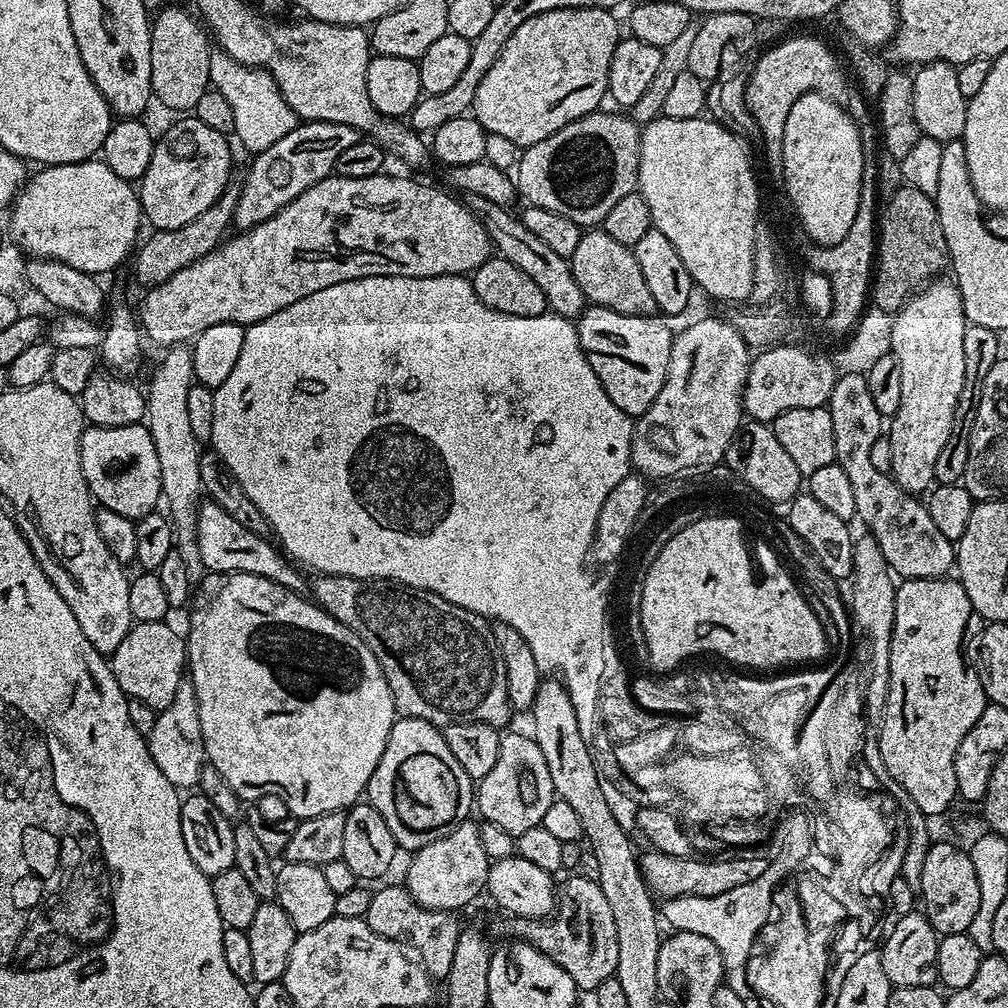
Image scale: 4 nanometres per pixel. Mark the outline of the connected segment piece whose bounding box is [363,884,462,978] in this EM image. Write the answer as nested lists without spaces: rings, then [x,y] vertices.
[[[388,884],[385,888],[375,889],[370,898],[370,910],[366,910],[363,917],[368,921],[370,930],[374,930],[391,940],[397,940],[401,946],[407,946],[411,949],[418,957],[419,963],[424,965],[428,975],[433,978],[439,978],[439,976],[446,978],[450,974],[454,949],[458,947],[458,938],[462,927],[461,921],[456,921],[456,918],[450,912],[423,908],[410,895],[407,887],[400,885],[399,888],[396,884]]]

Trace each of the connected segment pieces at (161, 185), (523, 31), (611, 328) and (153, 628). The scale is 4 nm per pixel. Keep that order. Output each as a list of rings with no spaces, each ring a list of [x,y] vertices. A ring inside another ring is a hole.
[[[180,118],[177,124],[172,124],[164,133],[159,133],[154,154],[150,154],[150,166],[146,166],[146,174],[138,181],[140,210],[145,221],[153,225],[153,229],[169,232],[178,230],[178,226],[186,226],[186,222],[194,222],[202,210],[210,210],[214,202],[230,186],[228,180],[232,176],[232,148],[229,137],[218,134],[218,130],[210,130],[210,126],[195,118]]]
[[[579,8],[578,10],[539,12],[534,18],[522,22],[522,26],[518,26],[518,30],[514,30],[514,34],[510,34],[510,42],[506,42],[506,46],[502,46],[502,54],[498,54],[494,66],[490,66],[490,70],[486,70],[486,78],[482,78],[482,83],[478,85],[478,94],[474,94],[474,102],[470,109],[471,115],[475,116],[477,122],[484,127],[485,132],[503,134],[506,138],[510,138],[510,142],[514,142],[523,150],[530,147],[534,142],[542,142],[542,138],[550,138],[550,134],[562,130],[562,126],[597,111],[603,105],[600,103],[606,100],[608,96],[610,58],[614,58],[614,50],[622,38],[622,28],[620,32],[620,28],[612,16],[615,15],[606,8]]]
[[[597,304],[585,307],[575,321],[580,345],[588,356],[590,366],[594,366],[594,374],[598,374],[598,382],[602,382],[602,390],[610,394],[610,402],[614,402],[614,406],[618,406],[618,410],[622,410],[627,416],[639,418],[646,410],[650,410],[650,402],[658,398],[658,390],[662,390],[666,382],[674,335],[673,329],[668,329],[667,323],[669,324],[669,321],[660,314],[654,316],[618,314]]]
[[[164,620],[133,623],[118,650],[111,652],[110,663],[118,686],[129,700],[146,702],[146,706],[159,710],[174,702],[174,694],[186,678],[186,640]]]

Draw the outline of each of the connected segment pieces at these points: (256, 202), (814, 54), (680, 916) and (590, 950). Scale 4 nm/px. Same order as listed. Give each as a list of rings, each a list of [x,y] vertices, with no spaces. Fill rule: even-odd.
[[[321,120],[297,123],[296,128],[290,130],[290,134],[278,138],[274,146],[257,152],[251,157],[252,165],[244,176],[244,184],[239,185],[240,193],[238,202],[234,206],[232,224],[238,226],[237,229],[247,230],[266,222],[266,218],[278,214],[282,206],[294,202],[298,194],[322,182],[327,176],[333,175],[338,154],[342,154],[342,150],[354,146],[354,142],[361,139],[361,133],[355,132],[345,124]]]
[[[796,36],[793,40],[784,40],[781,44],[774,45],[769,52],[764,50],[759,53],[757,64],[753,66],[746,86],[746,102],[748,112],[754,114],[754,122],[758,122],[764,156],[774,170],[780,168],[786,114],[790,114],[790,106],[794,106],[798,98],[802,98],[808,92],[817,92],[830,98],[841,108],[849,110],[856,110],[860,103],[865,103],[864,93],[859,87],[854,86],[846,72],[844,77],[843,71],[845,72],[842,60],[839,60],[822,41],[815,40],[812,36]]]
[[[780,864],[776,868],[768,868],[769,873],[764,874],[764,880],[746,882],[745,885],[735,886],[726,890],[724,894],[713,897],[682,896],[665,899],[662,904],[662,920],[669,929],[677,932],[693,932],[702,934],[702,938],[710,938],[714,946],[722,954],[726,984],[733,988],[740,984],[740,972],[745,968],[746,957],[753,951],[752,943],[760,932],[769,923],[770,918],[762,914],[764,900],[774,900],[777,891],[776,876],[780,876]],[[760,904],[760,908],[756,908]]]
[[[572,874],[558,892],[558,907],[551,918],[528,918],[523,921],[519,935],[546,954],[570,978],[574,978],[577,989],[594,990],[598,982],[616,975],[618,966],[618,930],[614,930],[614,914],[606,894],[602,894],[600,883],[591,875]]]

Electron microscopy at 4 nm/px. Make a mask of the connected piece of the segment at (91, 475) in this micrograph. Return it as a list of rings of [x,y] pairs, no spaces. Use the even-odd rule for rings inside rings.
[[[143,423],[85,427],[80,439],[80,457],[82,458],[82,474],[86,478],[89,490],[92,491],[93,501],[99,507],[109,508],[114,510],[114,514],[122,514],[122,518],[134,521],[157,511],[162,500],[158,450],[154,450],[154,438],[150,438],[150,430]]]

